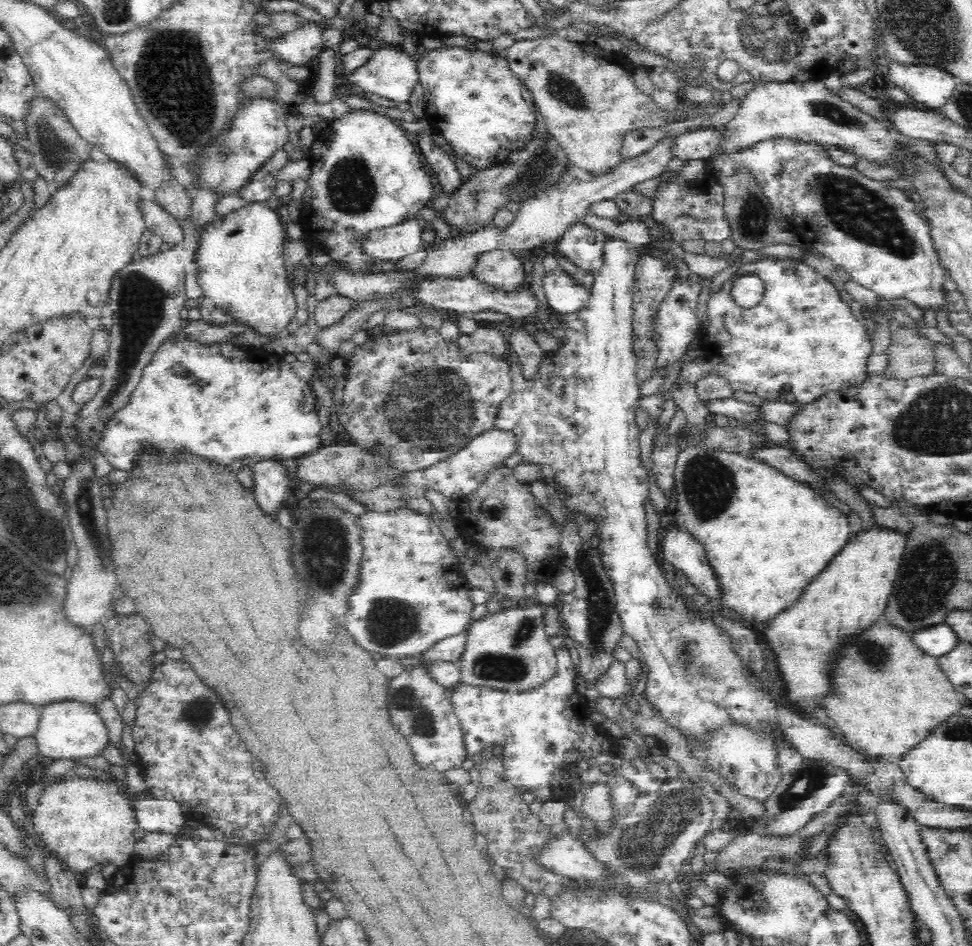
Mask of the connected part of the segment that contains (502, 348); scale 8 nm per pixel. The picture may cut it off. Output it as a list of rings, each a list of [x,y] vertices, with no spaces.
[[[498,322],[479,323],[472,334],[461,335],[459,345],[464,350],[483,350],[502,357],[508,351],[508,346],[499,326]]]

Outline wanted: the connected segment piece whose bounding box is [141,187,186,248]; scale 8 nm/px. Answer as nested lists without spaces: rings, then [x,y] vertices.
[[[152,188],[142,189],[143,203],[141,206],[147,230],[158,236],[165,248],[176,248],[186,240],[183,224],[180,219],[169,213],[156,200],[157,196]]]

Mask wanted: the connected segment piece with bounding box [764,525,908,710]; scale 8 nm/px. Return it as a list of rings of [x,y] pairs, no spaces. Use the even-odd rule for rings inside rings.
[[[880,525],[853,534],[812,584],[802,590],[800,600],[768,624],[764,636],[775,652],[791,702],[799,702],[809,710],[816,706],[816,698],[826,692],[826,654],[836,648],[844,636],[860,632],[874,620],[882,620],[907,538],[906,532]]]

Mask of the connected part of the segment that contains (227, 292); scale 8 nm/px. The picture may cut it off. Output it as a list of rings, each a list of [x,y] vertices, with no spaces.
[[[250,202],[223,217],[216,217],[202,236],[202,246],[197,262],[202,267],[202,278],[199,283],[203,287],[204,296],[213,304],[216,311],[226,311],[240,321],[253,326],[261,334],[279,333],[288,325],[297,312],[296,296],[290,288],[286,268],[284,267],[283,248],[287,238],[284,224],[278,212],[270,208],[266,202]]]

